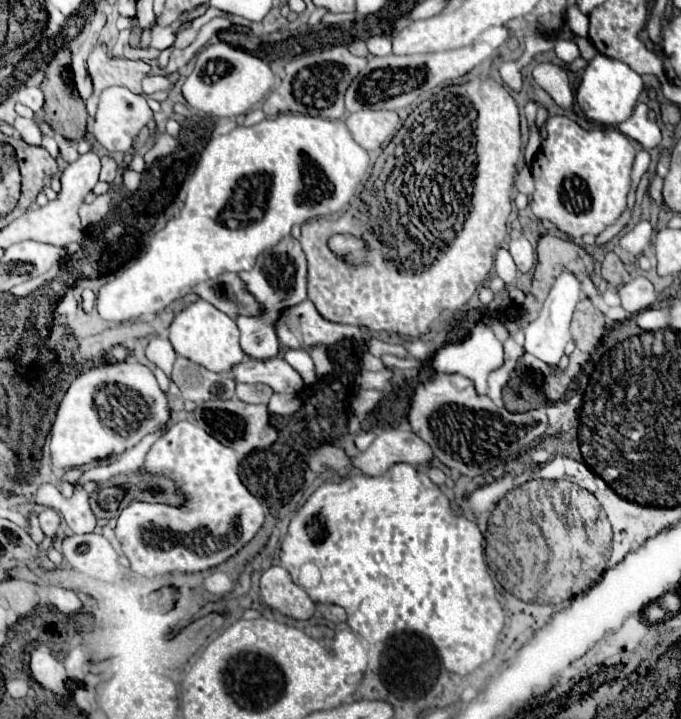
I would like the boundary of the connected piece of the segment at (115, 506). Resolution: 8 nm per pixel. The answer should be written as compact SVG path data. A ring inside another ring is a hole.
M117 485L101 487L99 489L99 495L97 495L97 503L105 511L119 511L121 501L125 499L125 495L127 495L127 489L125 487L117 487Z

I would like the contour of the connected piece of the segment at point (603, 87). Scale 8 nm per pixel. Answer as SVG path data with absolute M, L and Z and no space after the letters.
M599 53L587 65L575 97L577 97L581 111L587 115L587 119L601 123L601 125L617 127L619 123L627 121L633 115L635 103L637 103L637 97L641 91L643 91L643 81L641 81L639 73L635 73L623 61L617 61L617 59L611 59L611 57L605 57Z

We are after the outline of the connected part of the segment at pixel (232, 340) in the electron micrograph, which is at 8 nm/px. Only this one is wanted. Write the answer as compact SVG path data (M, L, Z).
M203 299L191 303L173 319L169 327L169 341L177 355L199 363L213 373L229 373L245 359L245 353L239 345L239 329L235 321Z

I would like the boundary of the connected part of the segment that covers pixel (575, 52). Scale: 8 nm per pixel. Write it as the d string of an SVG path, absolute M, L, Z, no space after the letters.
M559 39L557 45L555 45L555 53L557 53L557 57L559 57L563 63L573 63L573 61L579 57L579 47L577 47L577 43L573 43L573 41L563 41L563 39Z

